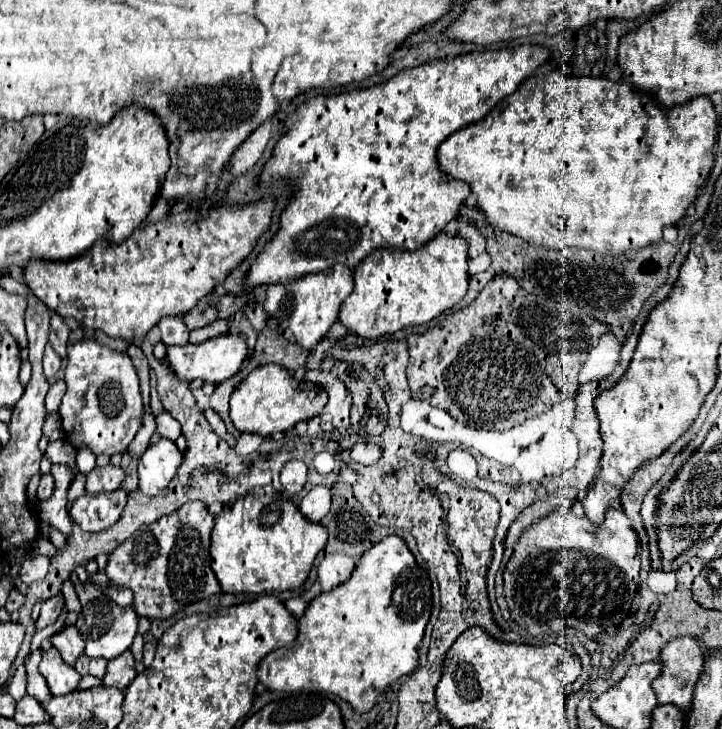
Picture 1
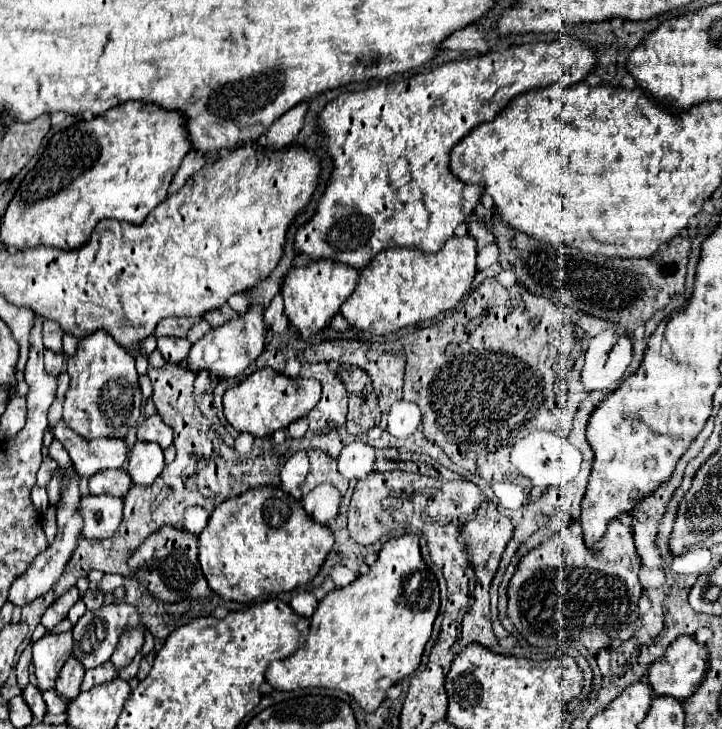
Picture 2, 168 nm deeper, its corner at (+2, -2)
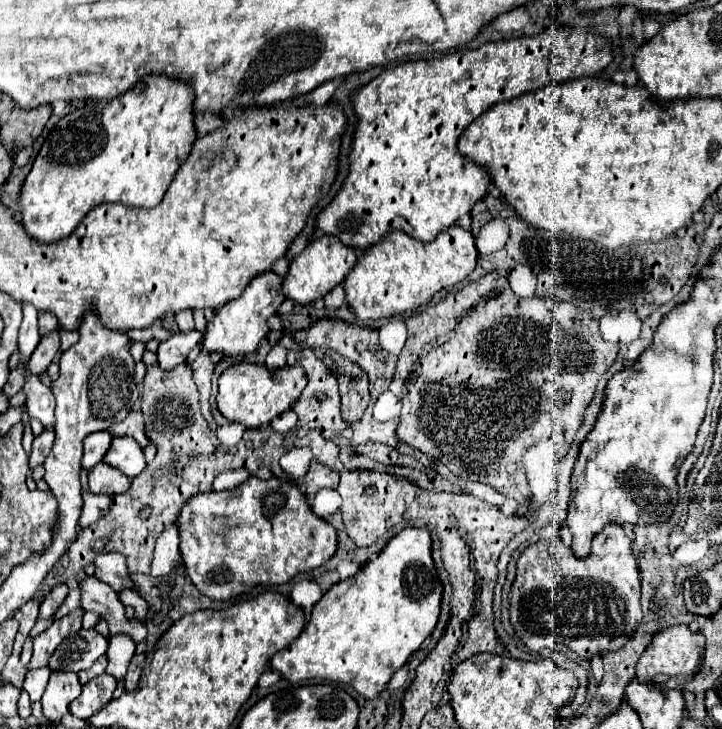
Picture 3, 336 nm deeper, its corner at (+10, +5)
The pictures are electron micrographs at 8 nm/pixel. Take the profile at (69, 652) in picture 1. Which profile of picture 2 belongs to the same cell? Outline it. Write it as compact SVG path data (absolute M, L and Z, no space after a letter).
M73 656L65 662L65 666L59 672L59 678L55 682L55 692L57 696L61 696L63 700L71 702L79 696L81 692L81 680L83 680L85 668L83 664L79 664L79 660L75 660Z

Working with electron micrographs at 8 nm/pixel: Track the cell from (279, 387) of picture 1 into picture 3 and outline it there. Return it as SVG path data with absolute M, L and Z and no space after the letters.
M241 361L229 367L219 377L217 407L229 421L241 423L247 429L259 429L269 425L283 411L287 411L301 397L301 391L305 389L305 385L307 385L307 377L301 367L285 365L277 371L269 371L265 365Z

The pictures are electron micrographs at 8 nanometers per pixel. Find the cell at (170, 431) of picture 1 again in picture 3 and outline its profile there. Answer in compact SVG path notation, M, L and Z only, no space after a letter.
M131 411L131 413L125 417L125 421L117 423L117 425L111 425L109 431L111 431L115 437L119 437L119 435L131 435L131 437L133 437L139 445L143 445L143 447L151 445L151 439L149 439L147 433L145 433L145 421L143 421L143 413L141 413L141 411Z

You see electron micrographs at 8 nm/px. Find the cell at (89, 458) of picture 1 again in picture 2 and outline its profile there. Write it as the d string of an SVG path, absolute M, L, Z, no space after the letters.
M65 424L53 426L53 436L65 446L73 466L81 478L91 478L93 474L107 470L107 468L121 468L127 458L127 444L125 440L83 440L81 436L67 428Z

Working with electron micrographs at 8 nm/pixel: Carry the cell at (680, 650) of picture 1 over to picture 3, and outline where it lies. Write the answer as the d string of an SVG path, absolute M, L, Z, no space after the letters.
M673 625L673 627L661 629L653 637L649 647L641 655L641 659L637 661L637 681L643 685L661 687L661 689L683 687L697 671L703 649L705 649L705 637L699 631L693 631L685 625Z

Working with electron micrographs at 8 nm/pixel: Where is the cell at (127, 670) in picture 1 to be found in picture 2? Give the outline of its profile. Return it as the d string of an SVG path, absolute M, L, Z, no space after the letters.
M137 624L135 628L125 630L121 634L121 640L117 644L117 650L111 656L111 662L115 664L115 668L119 670L119 668L127 666L133 660L133 656L141 650L143 642L145 642L145 626L143 624Z

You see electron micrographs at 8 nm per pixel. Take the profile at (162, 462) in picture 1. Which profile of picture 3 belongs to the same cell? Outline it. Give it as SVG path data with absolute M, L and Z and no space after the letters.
M115 437L109 453L105 455L105 463L117 467L129 479L137 477L147 467L143 447L133 437Z

